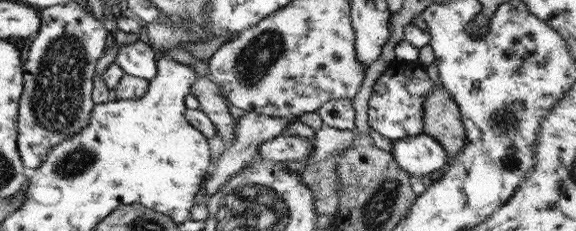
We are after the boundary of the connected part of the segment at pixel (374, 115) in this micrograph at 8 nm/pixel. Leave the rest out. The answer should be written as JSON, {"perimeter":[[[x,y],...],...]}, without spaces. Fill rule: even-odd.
{"perimeter":[[[394,59],[375,79],[368,98],[367,122],[375,132],[389,141],[397,141],[423,133],[423,103],[433,90],[433,81],[418,62]]]}

